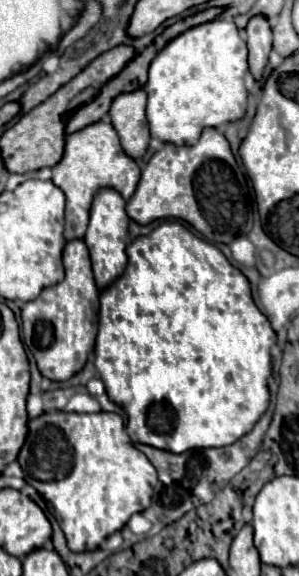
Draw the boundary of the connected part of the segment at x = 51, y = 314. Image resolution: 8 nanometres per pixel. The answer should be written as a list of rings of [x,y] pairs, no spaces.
[[[83,239],[65,243],[63,267],[65,279],[45,287],[37,299],[27,301],[21,309],[23,341],[33,353],[41,375],[51,381],[67,381],[83,369],[87,355],[93,351],[99,323],[99,289]]]

